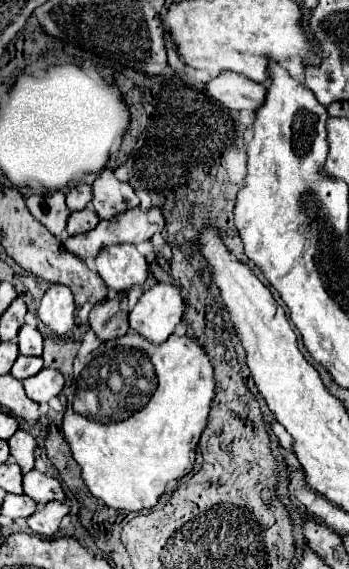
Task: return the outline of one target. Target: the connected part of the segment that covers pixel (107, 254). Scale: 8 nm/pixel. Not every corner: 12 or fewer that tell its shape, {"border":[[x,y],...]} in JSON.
{"border":[[133,244],[105,246],[95,266],[115,292],[141,286],[149,274]]}

